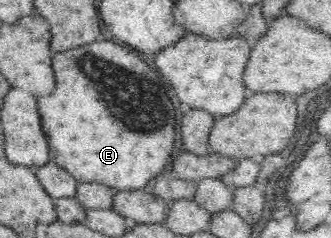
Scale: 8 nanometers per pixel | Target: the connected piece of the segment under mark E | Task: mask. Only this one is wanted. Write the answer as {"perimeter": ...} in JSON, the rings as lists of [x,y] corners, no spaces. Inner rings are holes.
{"perimeter":[[[111,41],[90,43],[53,57],[57,89],[47,99],[45,95],[38,97],[38,115],[49,157],[78,182],[102,183],[112,189],[146,189],[171,159],[175,141],[173,103],[163,89],[161,75],[135,53]],[[115,85],[121,91],[115,91]],[[121,121],[151,127],[127,127],[131,129],[127,131]]]}

